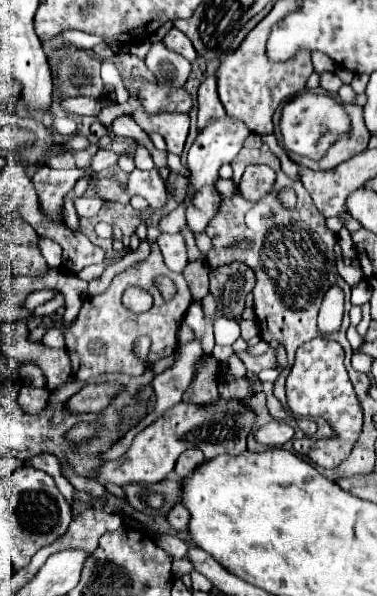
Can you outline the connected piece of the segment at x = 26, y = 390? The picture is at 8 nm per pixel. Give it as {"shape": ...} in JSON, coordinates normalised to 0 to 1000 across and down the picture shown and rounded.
{"shape":[[[64,646],[53,653],[53,666],[48,676],[69,693],[106,693],[122,676],[127,676],[127,663],[133,656],[122,649],[85,649],[85,646]]]}

